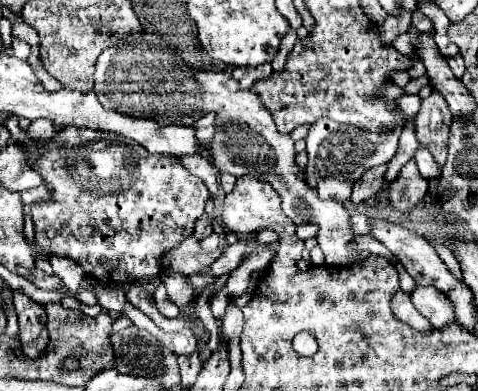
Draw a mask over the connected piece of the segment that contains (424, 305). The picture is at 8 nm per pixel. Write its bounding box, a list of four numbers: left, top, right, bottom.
[411,287,457,329]

